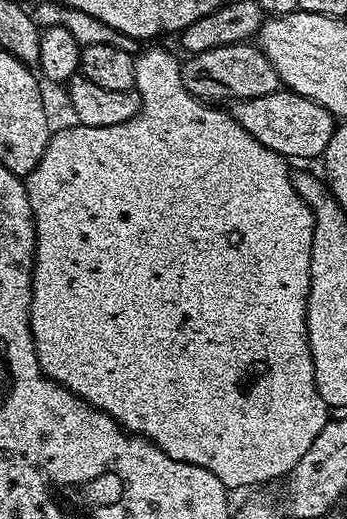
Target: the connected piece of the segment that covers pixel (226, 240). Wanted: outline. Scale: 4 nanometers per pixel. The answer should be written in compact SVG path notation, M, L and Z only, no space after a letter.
M148 44L141 54L135 55L136 63L134 72L136 73L136 84L134 89L141 96L141 108L139 112L125 123L111 125L106 128L90 128L88 126L77 125L66 128L65 131L53 133L46 144L46 152L42 152L42 160L38 160L38 168L26 176L28 188L28 199L32 209L32 219L36 225L36 263L32 269L32 303L30 304L30 328L32 329L32 339L34 348L38 356L38 364L47 378L54 379L55 382L65 386L70 392L74 392L83 402L88 402L96 410L106 412L118 425L124 427L129 434L138 434L141 438L148 439L162 452L169 454L174 460L182 460L186 464L198 464L198 468L206 468L206 472L214 472L218 480L228 487L229 491L236 492L243 486L256 486L259 482L272 482L275 478L283 479L306 456L310 449L310 444L318 440L322 428L330 421L330 407L322 400L322 396L316 391L316 381L314 380L314 360L310 352L308 343L308 289L310 288L310 256L312 255L312 245L314 244L314 216L312 210L298 196L298 192L292 183L292 174L288 170L289 163L278 152L266 148L266 144L258 144L238 120L232 118L227 109L217 108L215 105L201 102L195 98L182 84L180 75L181 61L175 58L170 51L160 44Z

